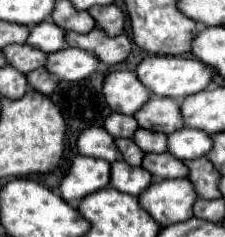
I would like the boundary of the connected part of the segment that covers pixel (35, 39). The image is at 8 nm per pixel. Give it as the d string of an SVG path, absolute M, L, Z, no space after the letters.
M43 21L41 25L35 25L29 33L27 43L45 51L45 53L55 53L67 47L65 41L65 29L59 29L59 25L53 25L53 21Z

